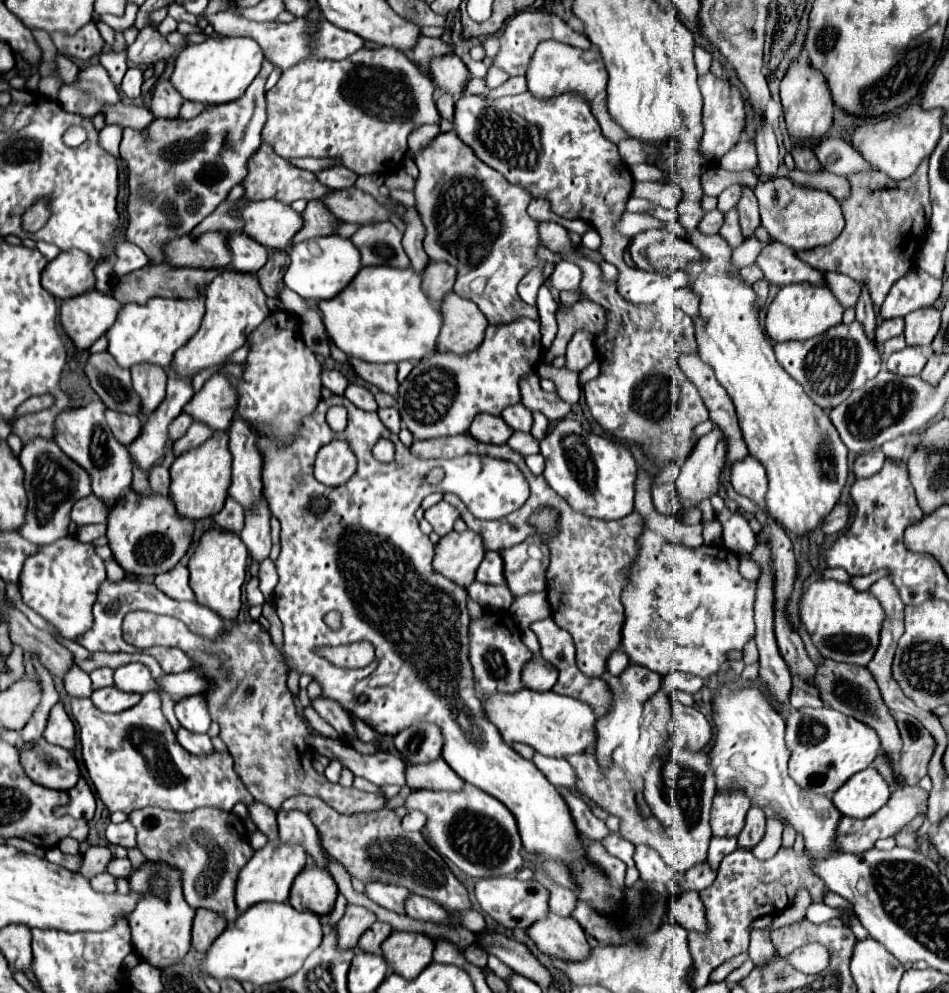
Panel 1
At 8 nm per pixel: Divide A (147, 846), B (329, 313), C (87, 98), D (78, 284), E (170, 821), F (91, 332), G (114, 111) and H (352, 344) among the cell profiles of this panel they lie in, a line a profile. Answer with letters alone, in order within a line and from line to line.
A E
B H
C
D
F
G

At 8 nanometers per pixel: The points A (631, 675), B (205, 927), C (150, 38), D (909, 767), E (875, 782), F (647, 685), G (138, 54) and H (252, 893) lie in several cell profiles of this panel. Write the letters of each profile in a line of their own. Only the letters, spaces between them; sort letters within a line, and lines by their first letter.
A F
B
C G
D
E
H

